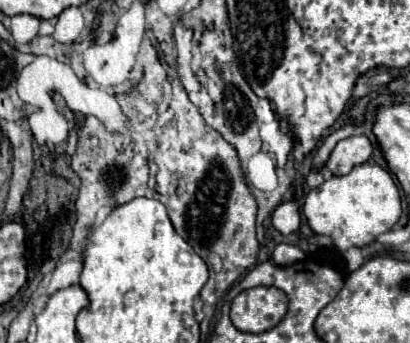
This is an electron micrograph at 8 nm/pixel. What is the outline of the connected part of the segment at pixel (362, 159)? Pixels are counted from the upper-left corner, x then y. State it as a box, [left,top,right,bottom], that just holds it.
[327,135,373,175]

